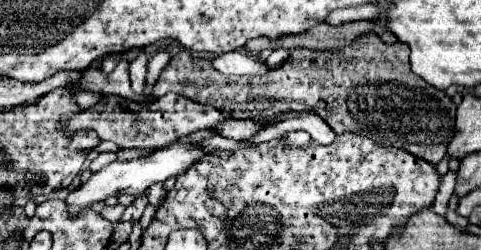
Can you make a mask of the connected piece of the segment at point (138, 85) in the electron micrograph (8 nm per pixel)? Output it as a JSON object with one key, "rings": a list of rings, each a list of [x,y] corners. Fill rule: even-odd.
{"rings":[[[141,53],[141,55],[131,63],[131,87],[133,87],[135,93],[144,96],[147,65],[149,65],[149,55],[147,55],[147,53]]]}

